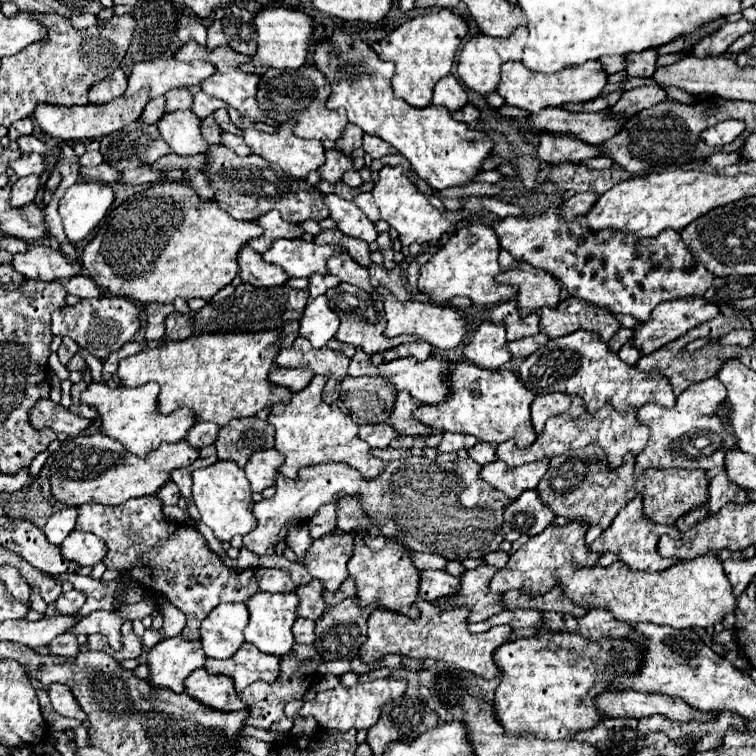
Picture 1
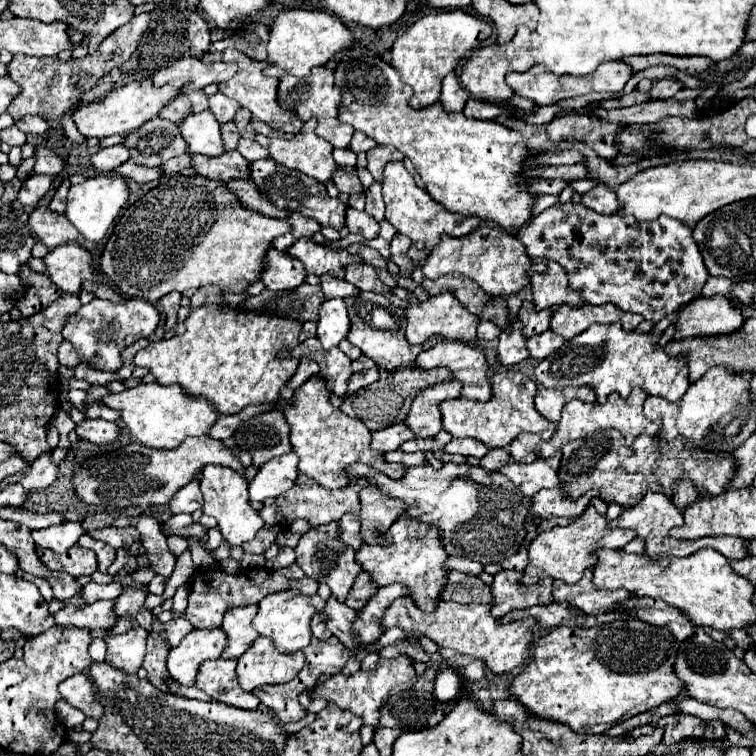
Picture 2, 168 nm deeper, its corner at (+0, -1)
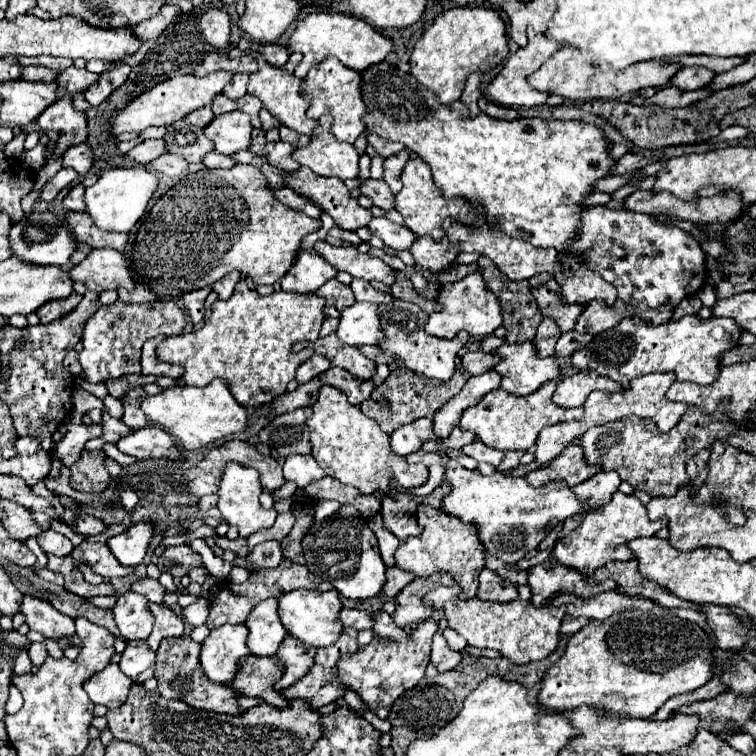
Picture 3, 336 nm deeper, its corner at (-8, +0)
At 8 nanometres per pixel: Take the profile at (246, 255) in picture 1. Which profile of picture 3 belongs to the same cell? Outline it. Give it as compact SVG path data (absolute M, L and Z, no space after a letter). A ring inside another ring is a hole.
M300 250L292 268L280 280L280 286L284 292L312 294L326 280L334 278L334 274L336 274L336 268L332 268L328 262L324 262L322 256L318 256L314 252Z

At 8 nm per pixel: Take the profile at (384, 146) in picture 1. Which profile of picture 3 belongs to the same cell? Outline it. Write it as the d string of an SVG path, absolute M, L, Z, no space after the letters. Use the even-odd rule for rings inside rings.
M402 150L396 156L388 156L384 160L384 182L390 186L390 190L396 194L402 188L402 180L400 180L400 172L404 168L404 164L410 160L410 150Z

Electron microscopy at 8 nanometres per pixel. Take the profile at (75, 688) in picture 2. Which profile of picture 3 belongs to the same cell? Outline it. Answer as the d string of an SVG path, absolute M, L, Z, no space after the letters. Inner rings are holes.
M108 664L102 672L96 672L84 682L84 690L88 692L94 704L104 704L108 710L124 704L132 680L120 672L118 664Z

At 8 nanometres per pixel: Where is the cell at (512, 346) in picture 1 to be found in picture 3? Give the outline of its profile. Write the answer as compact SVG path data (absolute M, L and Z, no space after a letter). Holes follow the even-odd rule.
M566 332L558 338L556 342L556 356L572 356L572 352L584 348L594 336L588 334L578 334L578 332Z

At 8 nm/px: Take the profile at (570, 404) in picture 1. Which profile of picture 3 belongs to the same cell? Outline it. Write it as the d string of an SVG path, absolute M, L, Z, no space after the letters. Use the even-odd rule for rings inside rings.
M578 372L558 382L558 388L552 400L560 408L580 408L586 396L594 390L604 390L604 392L614 394L614 392L620 392L622 386L604 376L596 376L596 372L582 372L582 374Z

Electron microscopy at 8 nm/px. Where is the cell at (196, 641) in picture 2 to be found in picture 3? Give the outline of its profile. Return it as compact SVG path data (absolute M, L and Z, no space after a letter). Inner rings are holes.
M224 624L210 630L200 650L200 668L210 682L222 684L232 678L236 662L250 654L246 648L246 636L248 628L244 624Z

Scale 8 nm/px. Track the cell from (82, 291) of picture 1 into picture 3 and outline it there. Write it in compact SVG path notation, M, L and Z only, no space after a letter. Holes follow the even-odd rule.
M136 286L134 290L118 288L116 292L122 302L152 302L152 300L156 300L156 294L146 286Z

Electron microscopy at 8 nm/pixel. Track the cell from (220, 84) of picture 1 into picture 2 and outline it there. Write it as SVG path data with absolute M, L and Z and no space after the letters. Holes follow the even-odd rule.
M226 49L226 51L222 51L222 53L206 53L206 55L204 55L204 61L206 61L206 59L236 61L236 63L238 63L238 67L240 67L238 73L236 73L230 81L220 83L220 91L222 91L224 95L228 95L230 99L236 99L244 109L248 109L248 111L252 113L254 119L260 119L260 121L268 123L268 125L270 125L272 129L276 129L276 131L300 133L304 121L302 121L296 113L292 113L292 109L284 109L284 107L280 107L280 103L278 103L276 91L278 91L280 79L272 79L272 77L266 77L266 75L262 73L264 67L268 67L268 61L254 61L254 59L246 57L244 53L240 53L240 51L236 51L236 49Z

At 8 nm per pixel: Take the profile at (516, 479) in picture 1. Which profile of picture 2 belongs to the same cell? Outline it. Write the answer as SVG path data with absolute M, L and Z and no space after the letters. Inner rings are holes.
M558 451L550 459L536 459L534 463L514 463L510 461L506 467L500 469L526 497L534 497L540 489L546 487L560 487L558 469L560 469L562 451Z

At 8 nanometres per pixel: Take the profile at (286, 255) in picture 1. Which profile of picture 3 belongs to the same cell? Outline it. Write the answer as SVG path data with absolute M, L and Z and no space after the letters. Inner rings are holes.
M320 240L320 242L316 242L314 252L320 254L336 270L348 272L354 278L360 278L366 282L380 280L384 284L394 282L394 272L388 264L384 264L380 258L374 258L370 254L360 254L356 248L332 246L332 244Z

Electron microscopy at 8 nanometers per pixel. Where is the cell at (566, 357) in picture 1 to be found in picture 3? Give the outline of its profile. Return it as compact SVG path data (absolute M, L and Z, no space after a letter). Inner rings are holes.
M684 316L680 320L660 326L646 326L640 318L632 318L622 320L616 328L604 330L594 336L594 340L586 348L570 356L570 364L578 372L594 370L600 376L620 382L624 388L628 388L630 380L652 372L674 372L678 380L708 386L716 380L720 372L720 352L734 348L738 344L740 334L742 328L726 318L702 320L698 316Z

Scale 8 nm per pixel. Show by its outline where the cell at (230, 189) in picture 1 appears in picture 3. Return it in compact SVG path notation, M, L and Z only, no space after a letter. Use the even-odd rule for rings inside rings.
M300 166L298 170L284 172L284 184L292 188L296 194L306 196L316 206L320 206L326 214L330 214L342 230L358 230L368 224L372 218L370 210L364 210L356 198L350 196L350 190L342 180L316 176L308 168Z

